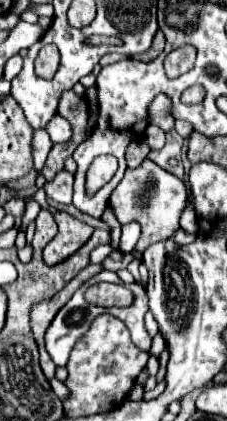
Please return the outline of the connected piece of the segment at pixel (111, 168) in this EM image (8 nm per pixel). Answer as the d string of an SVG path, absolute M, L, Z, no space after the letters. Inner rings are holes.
M98 156L87 171L87 194L95 194L113 177L118 168L118 161L114 156Z

